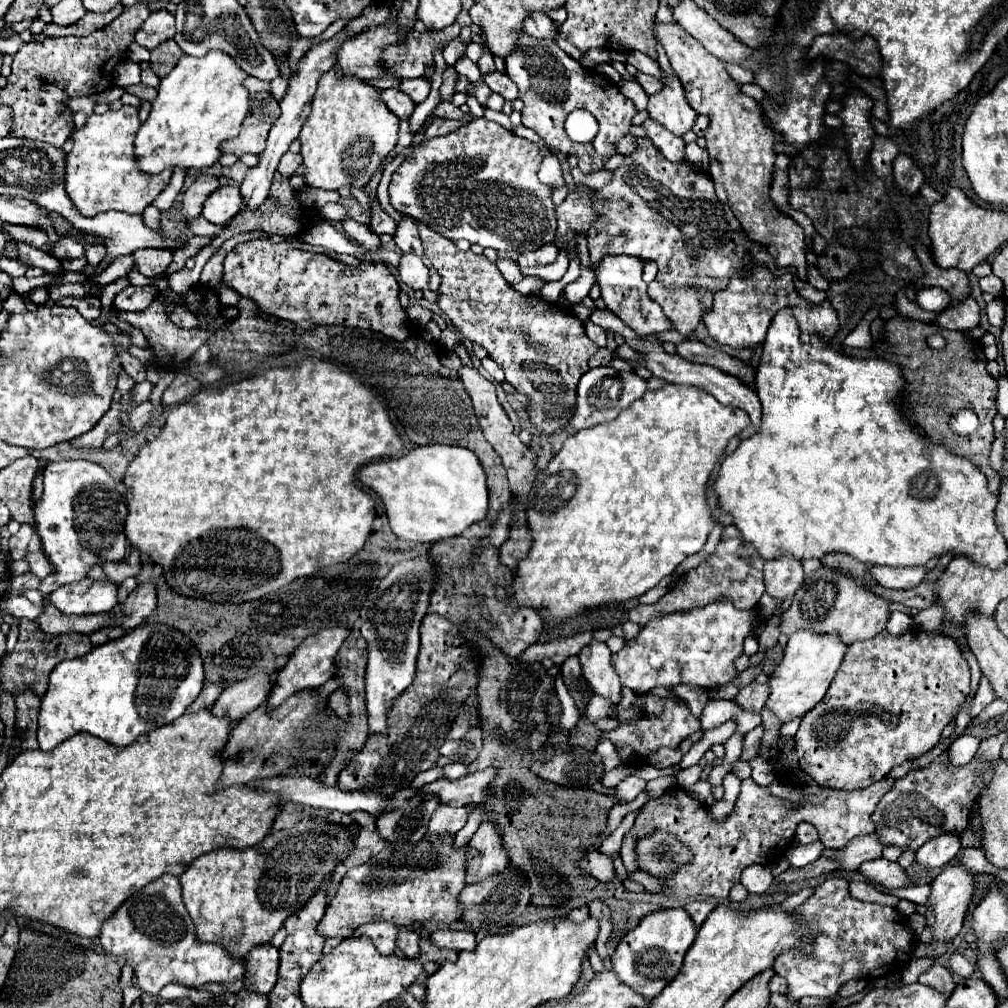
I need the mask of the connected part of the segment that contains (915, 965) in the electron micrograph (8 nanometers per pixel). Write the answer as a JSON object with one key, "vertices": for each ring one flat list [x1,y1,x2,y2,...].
{"vertices":[[912,958,907,964,907,967,901,973,900,986,917,982,921,973,930,969,933,964,933,958]]}

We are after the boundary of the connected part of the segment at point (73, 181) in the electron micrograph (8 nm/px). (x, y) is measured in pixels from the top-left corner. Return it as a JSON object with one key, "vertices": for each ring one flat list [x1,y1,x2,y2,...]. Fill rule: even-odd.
{"vertices":[[123,105,119,111,91,115,83,129,73,131,73,149,65,159,65,191,83,217,95,217,113,209,141,215,169,183,171,171,147,175,135,165,133,141,141,125,137,115,139,111,135,107]]}

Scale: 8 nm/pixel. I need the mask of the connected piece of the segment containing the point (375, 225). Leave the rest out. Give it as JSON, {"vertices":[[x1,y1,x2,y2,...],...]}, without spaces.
{"vertices":[[371,201,371,211,373,211,373,217,371,217,371,223,369,223,369,231,375,233,375,235,393,235,395,233,395,223,393,219,381,209,379,201]]}

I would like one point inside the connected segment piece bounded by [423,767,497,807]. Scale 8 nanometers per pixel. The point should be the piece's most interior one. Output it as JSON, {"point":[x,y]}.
{"point":[467,790]}

